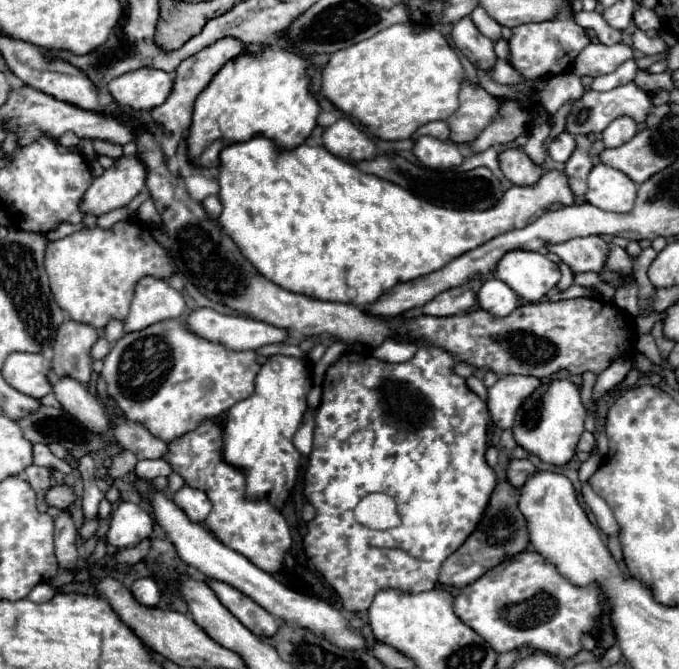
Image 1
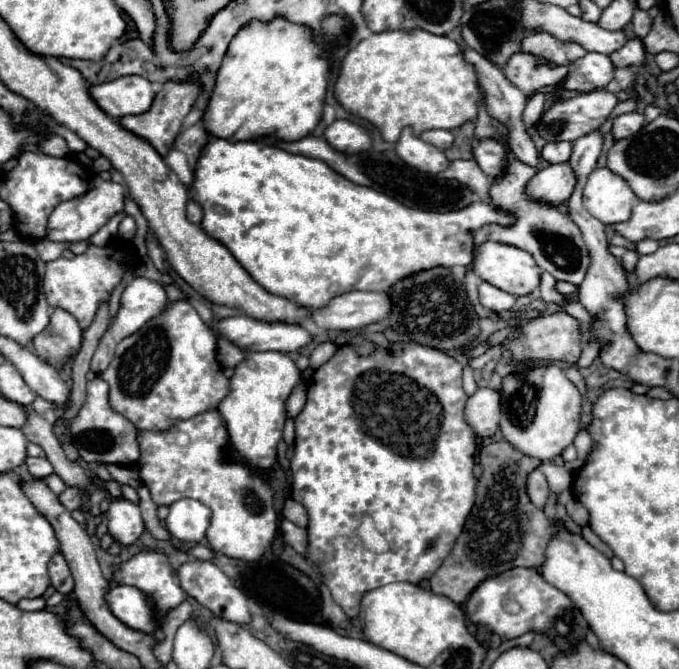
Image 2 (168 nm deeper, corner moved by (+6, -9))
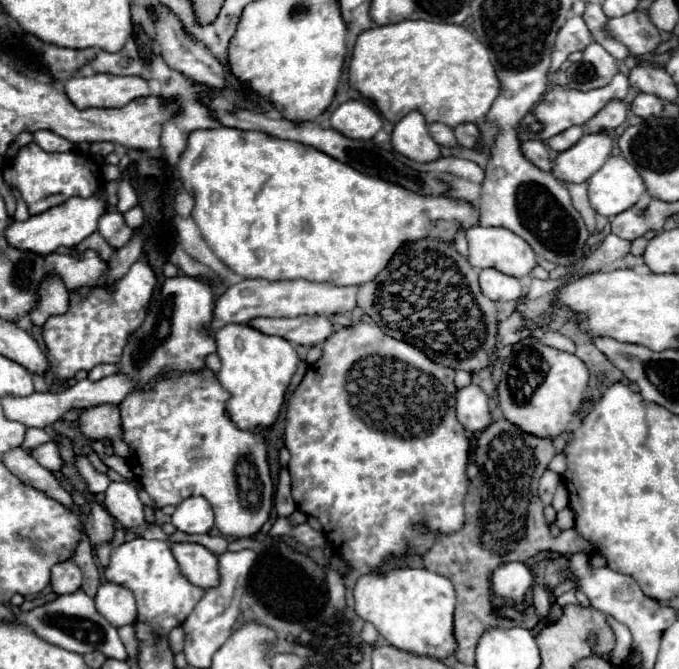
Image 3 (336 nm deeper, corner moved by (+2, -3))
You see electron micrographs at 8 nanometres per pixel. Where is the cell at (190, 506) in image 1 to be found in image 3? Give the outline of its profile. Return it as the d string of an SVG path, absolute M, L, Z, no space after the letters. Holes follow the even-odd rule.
M191 496L177 506L173 514L173 524L185 534L207 534L215 524L213 508L205 498Z

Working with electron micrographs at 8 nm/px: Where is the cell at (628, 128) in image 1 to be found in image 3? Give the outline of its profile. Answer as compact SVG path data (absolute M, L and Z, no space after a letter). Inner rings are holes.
M641 92L633 104L631 104L631 110L635 116L641 116L641 118L649 118L649 116L659 116L663 112L663 100L653 96L653 94L645 94Z

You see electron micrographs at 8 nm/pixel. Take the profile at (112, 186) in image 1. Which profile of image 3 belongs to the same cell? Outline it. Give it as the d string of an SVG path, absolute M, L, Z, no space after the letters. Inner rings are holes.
M103 194L91 196L91 198L77 198L75 196L75 198L69 198L67 202L63 202L61 206L55 206L55 208L49 208L41 214L29 216L25 222L13 220L5 230L5 240L9 242L11 248L19 248L19 250L37 252L41 256L47 256L61 246L73 248L73 246L81 244L89 234L93 234L97 230L97 220L103 216L105 210L107 210L107 200Z

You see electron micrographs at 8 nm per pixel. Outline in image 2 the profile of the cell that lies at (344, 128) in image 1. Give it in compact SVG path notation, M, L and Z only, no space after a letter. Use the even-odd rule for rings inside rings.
M335 120L331 126L327 126L325 140L335 150L341 150L345 154L367 152L371 148L371 136L367 130L349 120Z

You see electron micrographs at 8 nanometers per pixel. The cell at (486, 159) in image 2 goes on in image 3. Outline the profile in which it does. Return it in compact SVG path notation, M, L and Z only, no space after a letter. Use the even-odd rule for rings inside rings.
M459 124L453 128L453 132L455 132L457 142L465 148L473 148L479 140L479 130L475 124Z

